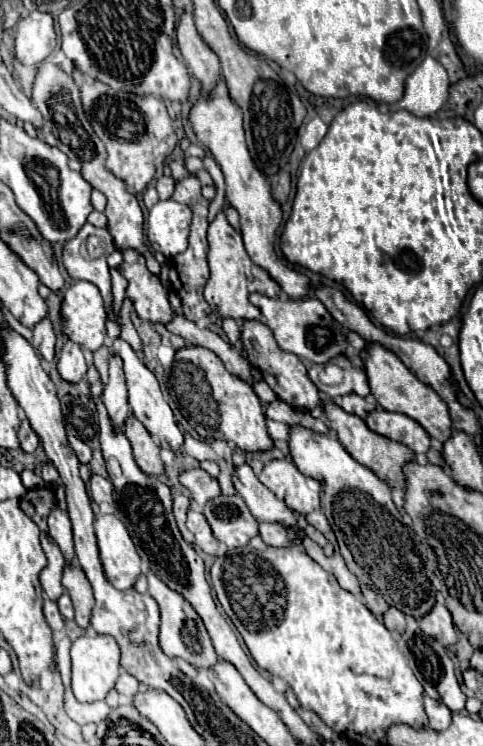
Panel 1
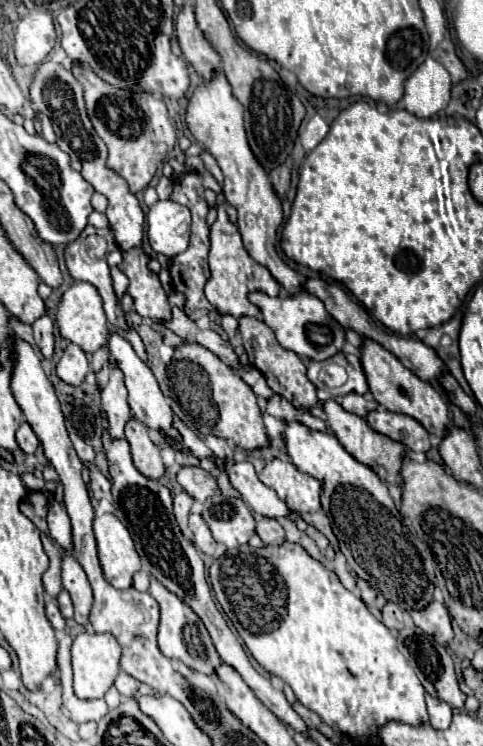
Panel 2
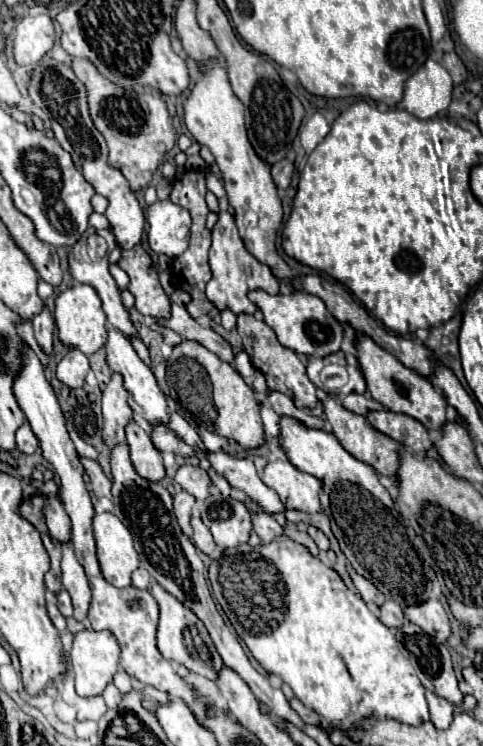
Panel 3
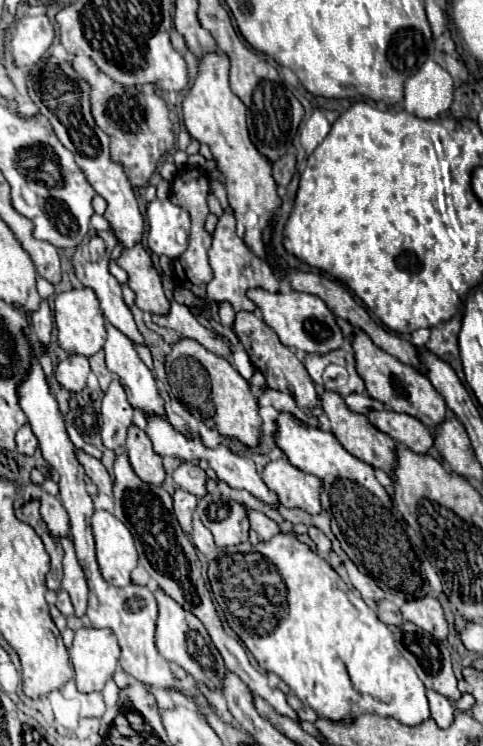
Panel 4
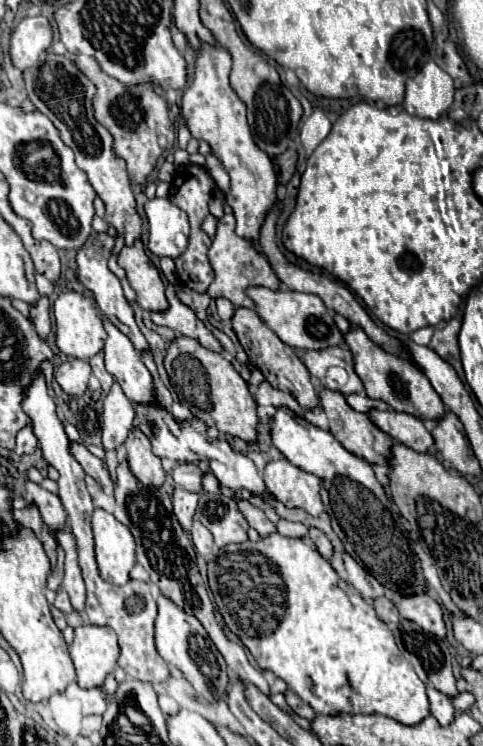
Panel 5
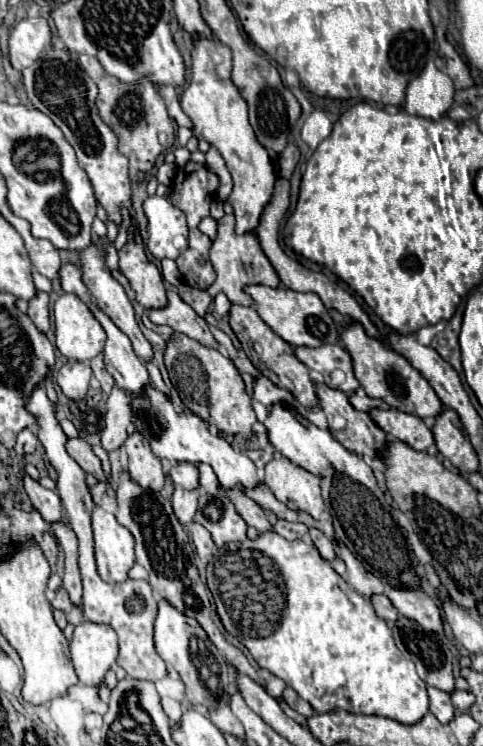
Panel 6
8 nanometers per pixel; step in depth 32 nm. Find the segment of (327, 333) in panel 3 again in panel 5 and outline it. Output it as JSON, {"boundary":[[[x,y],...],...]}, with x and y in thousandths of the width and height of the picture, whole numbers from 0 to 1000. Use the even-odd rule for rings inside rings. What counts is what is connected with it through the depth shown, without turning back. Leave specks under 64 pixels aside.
{"boundary":[[[542,383],[513,386],[509,394],[526,402],[530,418],[538,426],[576,448],[576,453],[609,469],[671,469],[708,461],[708,445],[692,434],[687,421],[671,413],[671,405],[658,397],[629,394],[629,391],[584,391],[584,389],[555,389]]]}

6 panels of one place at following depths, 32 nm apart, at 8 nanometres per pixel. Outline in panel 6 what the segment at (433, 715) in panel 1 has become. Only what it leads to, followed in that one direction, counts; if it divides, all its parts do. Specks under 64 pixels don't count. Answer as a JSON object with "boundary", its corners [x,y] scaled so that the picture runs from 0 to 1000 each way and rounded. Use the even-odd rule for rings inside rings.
{"boundary":[[[886,922],[886,936],[890,936],[890,954],[915,968],[915,971],[928,971],[940,957],[944,957],[944,949],[932,938],[932,933],[923,928],[911,928],[907,922]]]}

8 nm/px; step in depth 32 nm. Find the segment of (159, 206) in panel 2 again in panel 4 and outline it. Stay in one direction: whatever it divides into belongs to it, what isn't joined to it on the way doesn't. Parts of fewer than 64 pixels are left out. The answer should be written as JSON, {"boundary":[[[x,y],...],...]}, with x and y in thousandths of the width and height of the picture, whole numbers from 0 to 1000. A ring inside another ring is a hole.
{"boundary":[[[319,268],[302,282],[306,292],[306,330],[327,343],[369,346],[393,316],[393,290],[381,279],[356,273],[352,268]]]}

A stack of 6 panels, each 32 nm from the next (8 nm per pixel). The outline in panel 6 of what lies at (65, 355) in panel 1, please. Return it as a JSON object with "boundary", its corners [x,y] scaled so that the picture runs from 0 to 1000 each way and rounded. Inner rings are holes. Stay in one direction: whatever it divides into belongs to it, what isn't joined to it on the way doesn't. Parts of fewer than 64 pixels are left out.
{"boundary":[[[141,483],[116,501],[116,512],[128,520],[128,525],[149,536],[170,536],[186,520],[190,496],[182,485]]]}

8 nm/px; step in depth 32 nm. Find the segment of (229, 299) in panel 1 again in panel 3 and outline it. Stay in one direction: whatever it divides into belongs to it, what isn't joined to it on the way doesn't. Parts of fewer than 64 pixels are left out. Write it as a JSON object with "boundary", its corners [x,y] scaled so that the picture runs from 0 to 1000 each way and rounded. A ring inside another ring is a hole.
{"boundary":[[[424,231],[427,251],[441,257],[453,269],[451,298],[439,306],[439,332],[435,332],[435,362],[439,373],[427,381],[427,399],[451,413],[451,416],[480,416],[489,424],[497,418],[505,421],[530,421],[530,410],[522,406],[509,394],[518,389],[547,389],[555,394],[576,394],[580,378],[567,373],[559,359],[551,354],[538,354],[509,332],[501,319],[493,316],[484,292],[472,287],[474,272],[468,265],[468,256],[460,241],[451,240],[439,231]]]}

